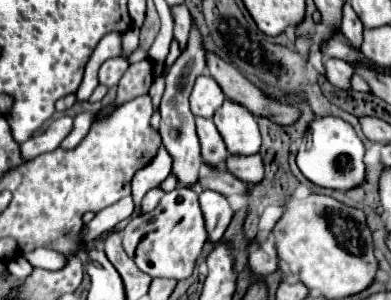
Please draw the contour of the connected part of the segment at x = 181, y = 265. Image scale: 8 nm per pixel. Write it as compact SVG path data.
M174 188L164 194L160 204L142 216L130 220L122 230L122 244L126 254L138 264L138 268L152 278L174 278L186 280L196 268L196 260L208 242L204 216L198 204L198 196L192 188Z

